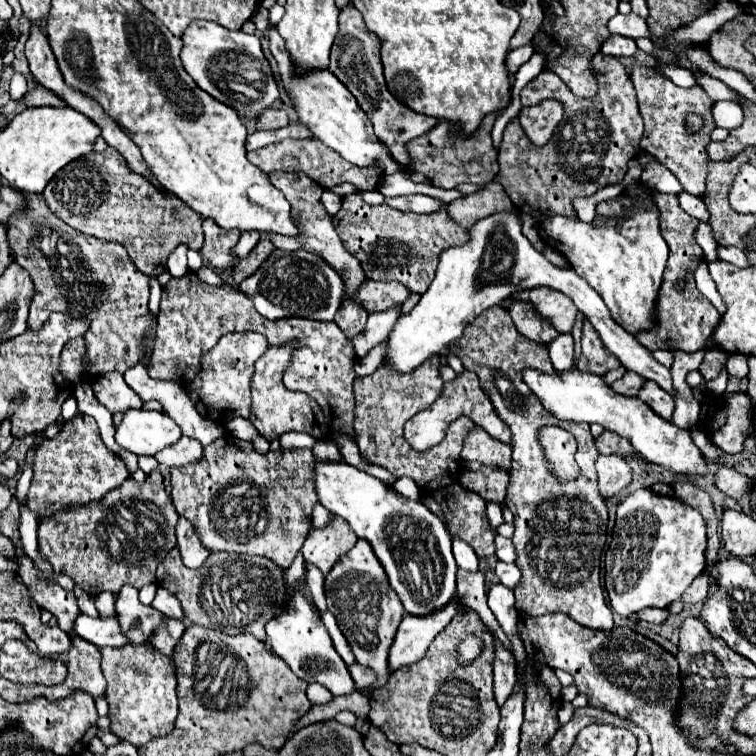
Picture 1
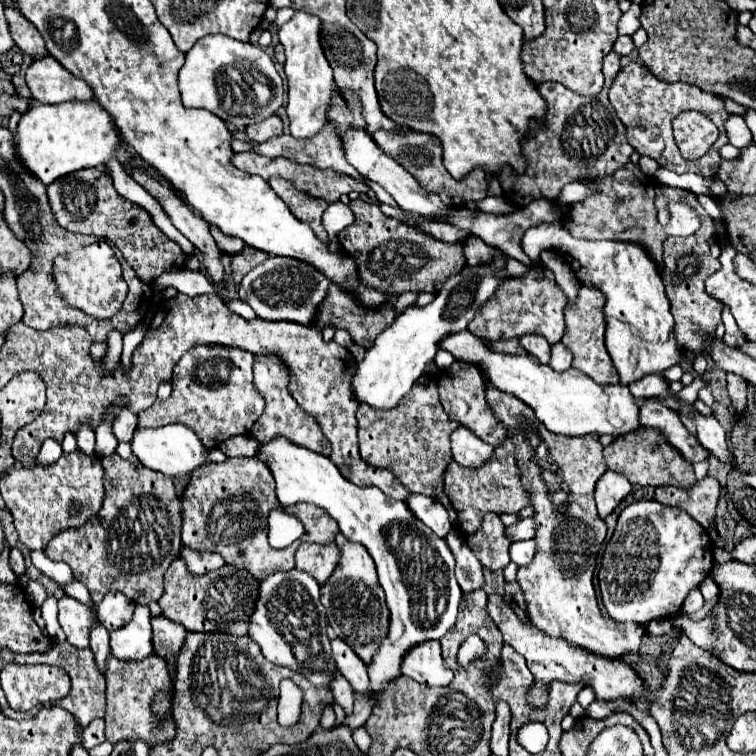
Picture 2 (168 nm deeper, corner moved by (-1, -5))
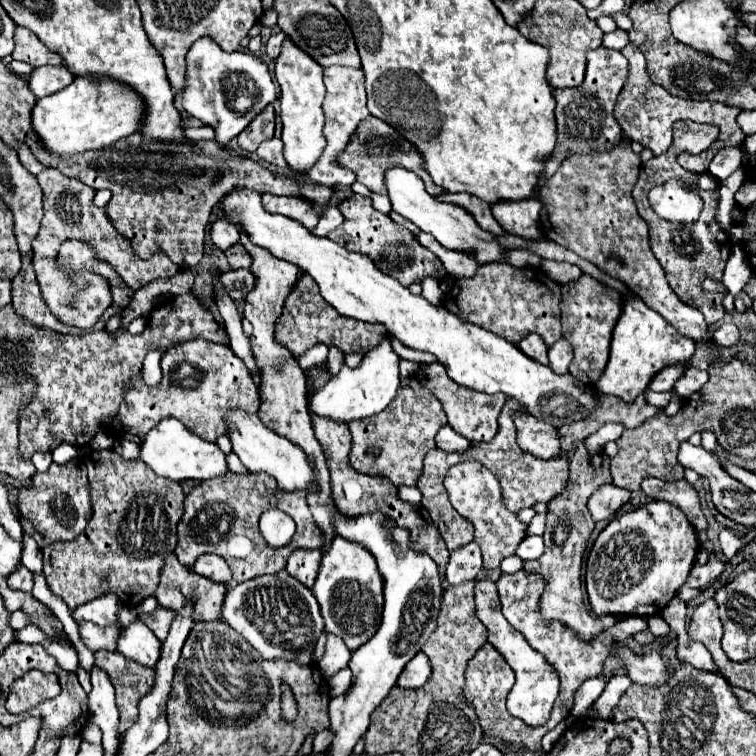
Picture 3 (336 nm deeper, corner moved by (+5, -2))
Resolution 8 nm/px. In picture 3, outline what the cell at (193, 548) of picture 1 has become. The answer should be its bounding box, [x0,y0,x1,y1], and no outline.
[192,554,232,584]

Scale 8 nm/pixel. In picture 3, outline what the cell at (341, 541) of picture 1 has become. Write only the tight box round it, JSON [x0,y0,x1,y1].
[286,550,322,588]

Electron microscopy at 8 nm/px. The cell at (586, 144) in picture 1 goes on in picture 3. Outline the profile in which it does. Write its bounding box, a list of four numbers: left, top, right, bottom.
[554,46,628,154]

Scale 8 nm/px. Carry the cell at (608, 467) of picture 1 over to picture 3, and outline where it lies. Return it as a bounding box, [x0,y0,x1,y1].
[588,484,631,522]

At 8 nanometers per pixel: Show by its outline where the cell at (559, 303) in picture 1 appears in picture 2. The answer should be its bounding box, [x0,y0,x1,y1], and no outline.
[468,267,568,343]

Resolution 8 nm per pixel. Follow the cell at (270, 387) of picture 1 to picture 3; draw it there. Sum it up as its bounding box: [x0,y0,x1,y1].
[240,230,334,552]

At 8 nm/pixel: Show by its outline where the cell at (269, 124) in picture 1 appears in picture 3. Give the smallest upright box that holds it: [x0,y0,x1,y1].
[238,104,274,152]

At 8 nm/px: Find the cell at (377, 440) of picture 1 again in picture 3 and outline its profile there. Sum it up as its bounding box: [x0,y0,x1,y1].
[348,376,446,486]

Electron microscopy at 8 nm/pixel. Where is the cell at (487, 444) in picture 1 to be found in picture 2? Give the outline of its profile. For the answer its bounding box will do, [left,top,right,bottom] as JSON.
[452,427,494,469]

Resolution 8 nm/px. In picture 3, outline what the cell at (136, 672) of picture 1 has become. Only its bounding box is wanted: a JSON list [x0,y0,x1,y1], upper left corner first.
[94,652,156,732]

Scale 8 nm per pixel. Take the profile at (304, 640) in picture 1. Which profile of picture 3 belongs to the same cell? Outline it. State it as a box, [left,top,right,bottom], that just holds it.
[222,570,324,666]

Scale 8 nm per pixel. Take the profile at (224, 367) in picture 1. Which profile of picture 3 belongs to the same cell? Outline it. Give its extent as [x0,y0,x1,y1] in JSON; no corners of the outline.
[110,340,260,444]

